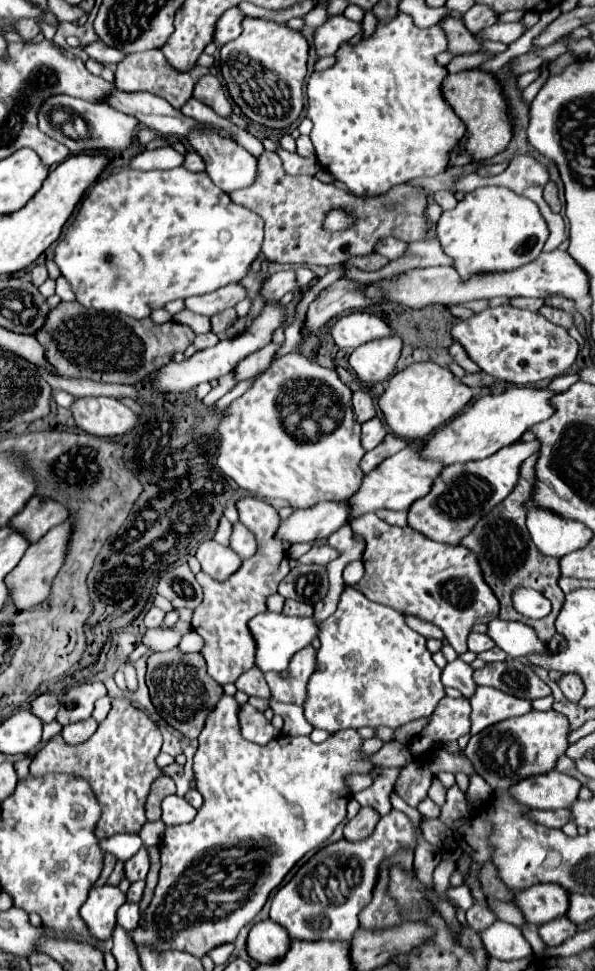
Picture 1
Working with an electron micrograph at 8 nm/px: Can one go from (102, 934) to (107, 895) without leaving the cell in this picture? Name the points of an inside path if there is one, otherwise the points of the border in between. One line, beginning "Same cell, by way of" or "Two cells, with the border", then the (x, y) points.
Same cell, by way of (95, 922)

